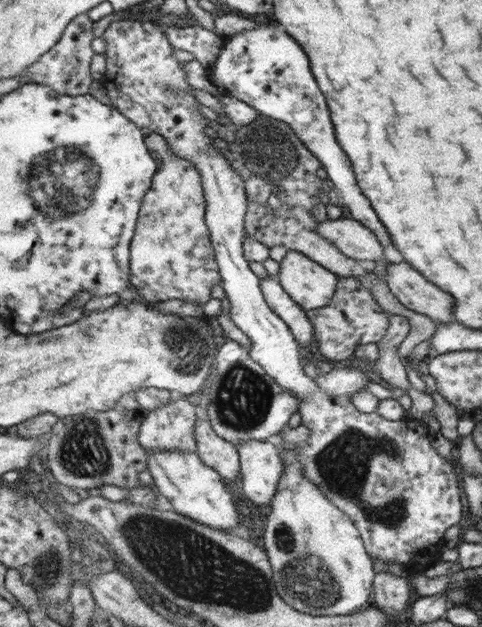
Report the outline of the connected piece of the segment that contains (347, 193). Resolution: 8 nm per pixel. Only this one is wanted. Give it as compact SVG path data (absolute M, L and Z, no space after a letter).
M272 23L260 24L232 37L222 36L222 39L220 55L210 75L211 82L218 90L247 103L260 114L288 123L296 131L298 139L321 160L335 185L334 196L349 209L351 219L372 230L384 248L394 249L376 209L357 183L352 160L337 139L327 101L312 75L309 59L302 47L280 25L275 27Z

